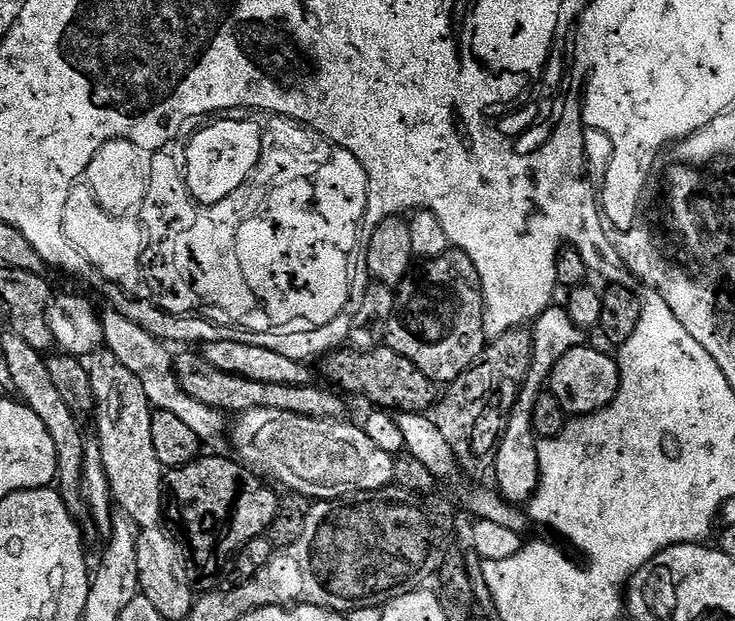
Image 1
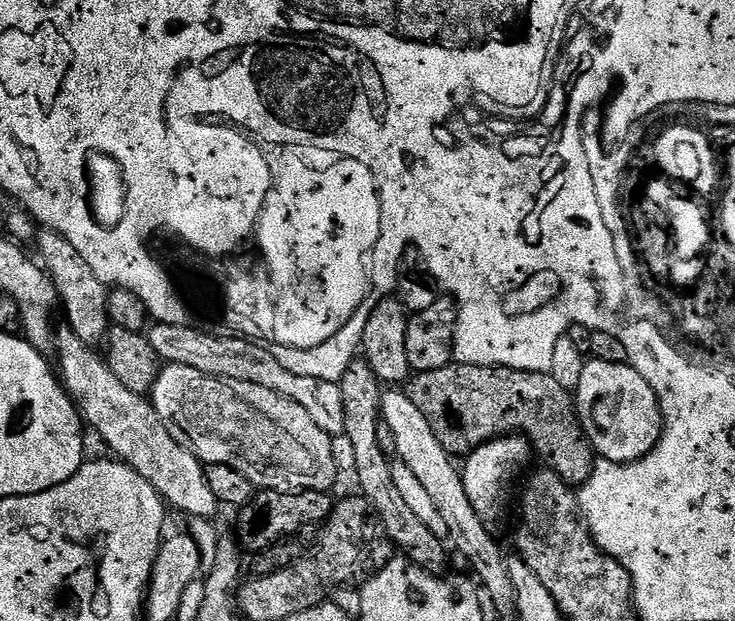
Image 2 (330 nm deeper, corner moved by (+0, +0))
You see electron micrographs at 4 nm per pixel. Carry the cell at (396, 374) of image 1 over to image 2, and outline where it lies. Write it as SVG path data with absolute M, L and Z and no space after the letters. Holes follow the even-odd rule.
M453 362L445 368L415 373L415 375L407 381L406 391L410 402L414 402L414 406L418 406L418 410L422 410L422 418L426 418L426 422L430 422L430 430L438 438L438 442L442 442L444 449L446 449L449 456L453 458L467 458L471 452L478 450L484 444L489 444L492 440L498 440L500 437L509 434L519 434L532 445L533 453L535 453L537 457L541 456L541 458L548 463L545 464L547 471L557 472L569 486L585 484L590 478L592 468L596 465L597 457L593 453L592 444L589 442L588 436L584 433L583 426L580 425L580 416L576 412L576 401L573 393L567 392L562 386L558 386L558 382L554 382L554 378L548 375L547 372L523 372L522 370L514 370L513 368L474 366L473 364L458 364Z

